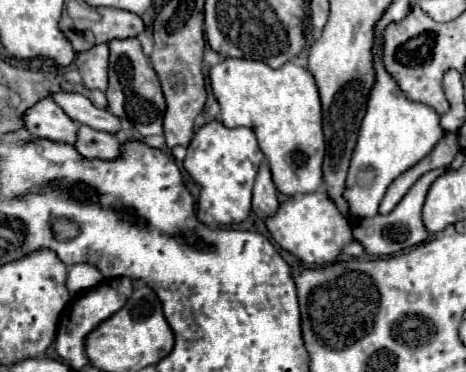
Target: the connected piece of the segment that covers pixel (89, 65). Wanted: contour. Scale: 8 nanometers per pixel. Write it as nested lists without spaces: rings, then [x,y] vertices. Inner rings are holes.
[[[96,45],[90,51],[84,51],[74,61],[82,75],[82,81],[88,89],[106,91],[108,87],[108,45]]]

